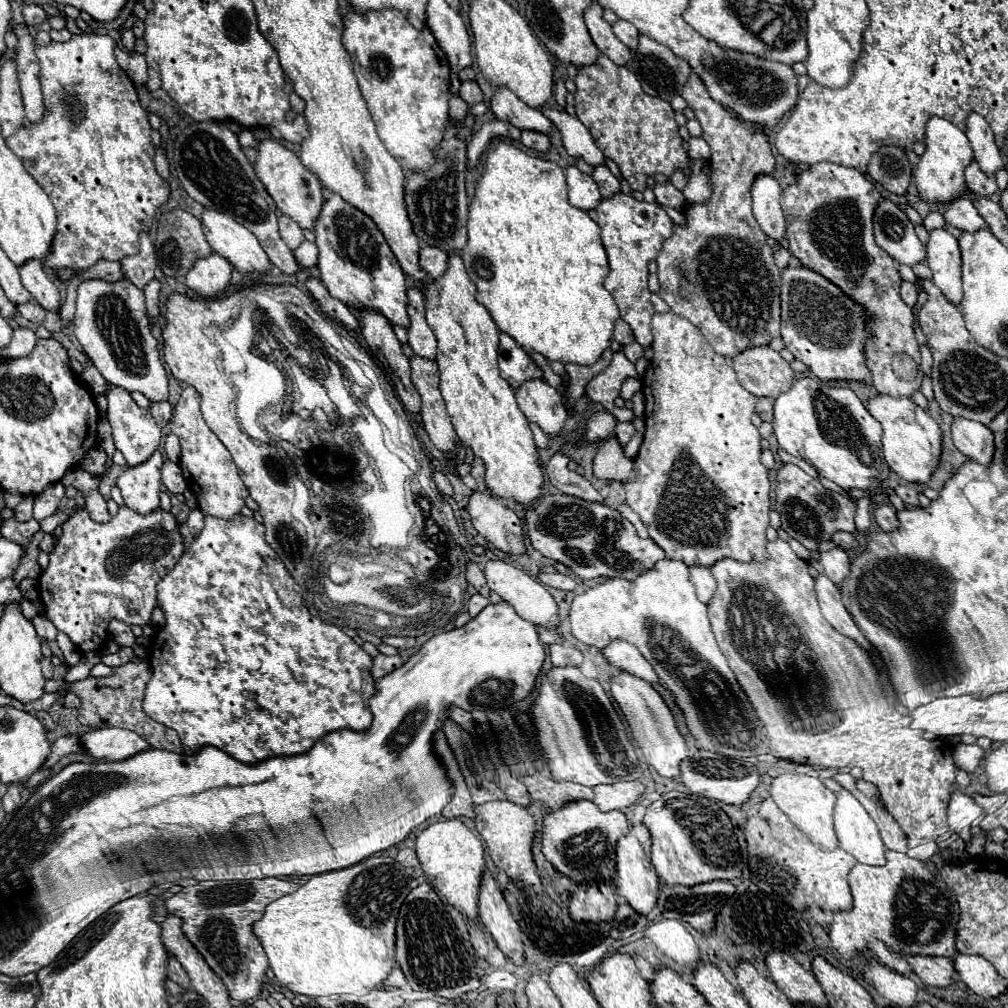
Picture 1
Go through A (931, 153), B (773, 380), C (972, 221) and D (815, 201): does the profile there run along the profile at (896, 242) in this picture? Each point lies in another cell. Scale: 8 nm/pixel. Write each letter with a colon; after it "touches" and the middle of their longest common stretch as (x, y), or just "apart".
A: apart
B: apart
C: apart
D: touches (876, 241)

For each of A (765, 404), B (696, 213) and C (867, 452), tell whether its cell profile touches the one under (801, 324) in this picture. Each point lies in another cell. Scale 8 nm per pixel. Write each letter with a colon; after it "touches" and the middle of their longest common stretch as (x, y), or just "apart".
A: apart
B: touches (779, 302)
C: touches (818, 378)

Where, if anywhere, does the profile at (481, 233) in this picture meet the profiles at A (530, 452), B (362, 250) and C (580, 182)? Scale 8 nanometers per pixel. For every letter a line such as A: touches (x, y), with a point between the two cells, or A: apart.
A: touches (476, 293)
B: apart
C: touches (567, 194)

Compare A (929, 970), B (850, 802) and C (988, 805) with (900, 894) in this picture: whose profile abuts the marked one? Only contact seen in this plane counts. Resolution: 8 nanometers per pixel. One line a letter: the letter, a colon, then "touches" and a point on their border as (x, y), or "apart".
A: touches (929, 955)
B: touches (875, 865)
C: apart

